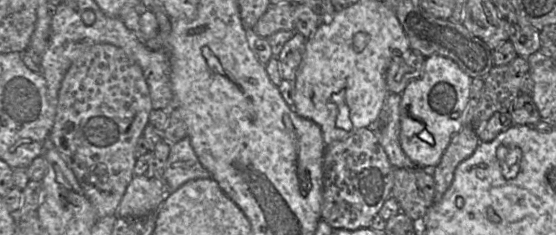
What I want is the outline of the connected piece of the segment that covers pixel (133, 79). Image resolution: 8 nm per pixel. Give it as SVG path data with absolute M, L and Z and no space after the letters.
M107 43L88 48L66 72L58 91L58 103L49 139L75 175L98 219L115 215L136 164L134 156L138 139L149 123L152 111L149 88L141 67L126 53Z

